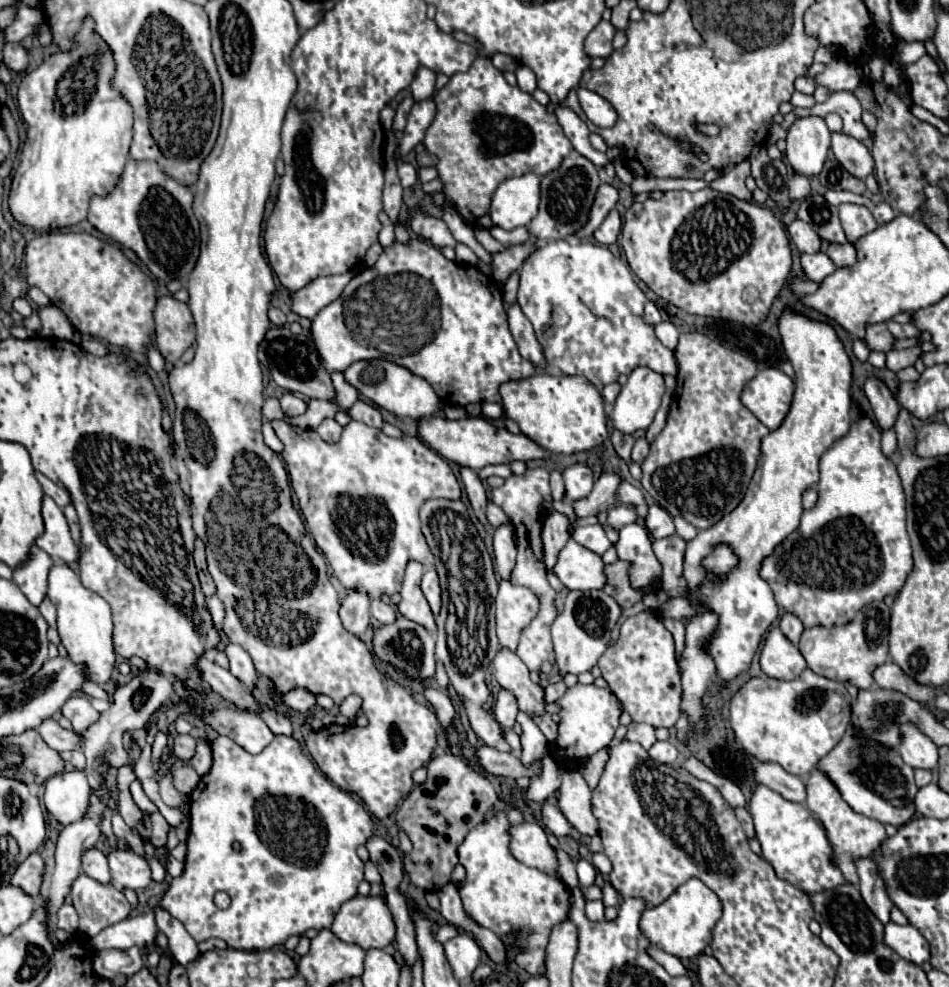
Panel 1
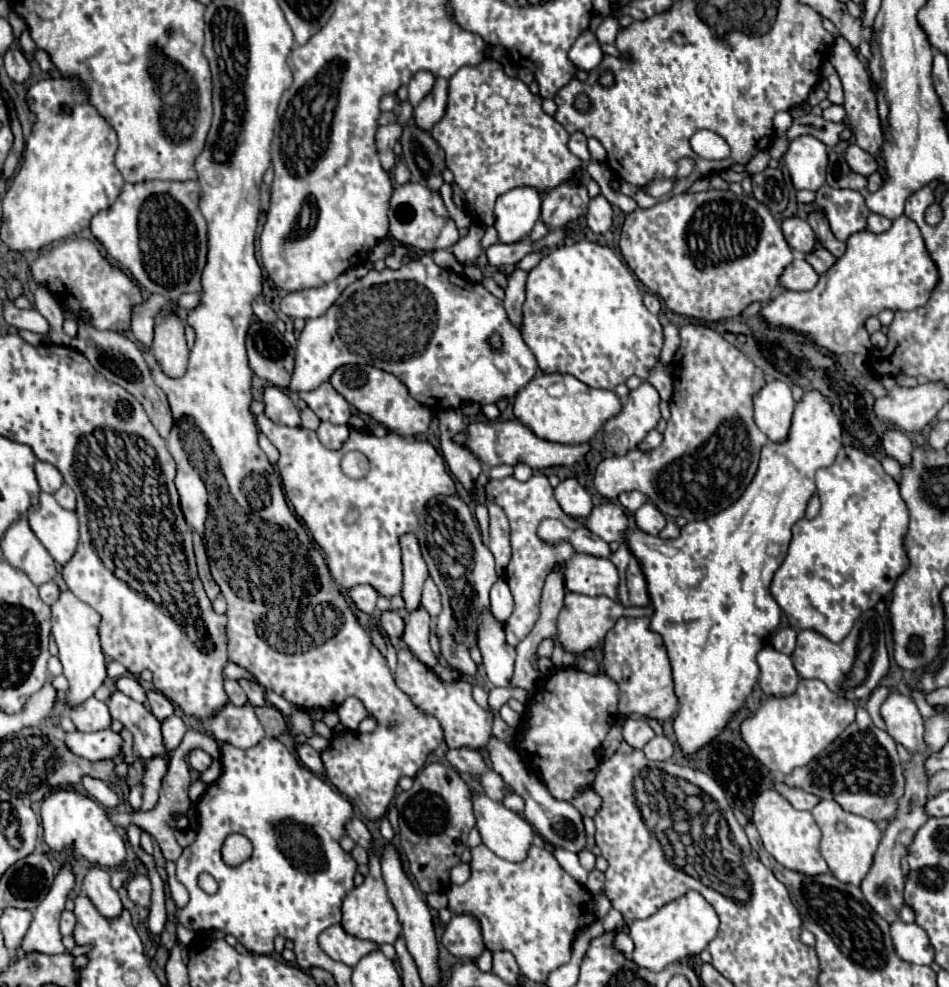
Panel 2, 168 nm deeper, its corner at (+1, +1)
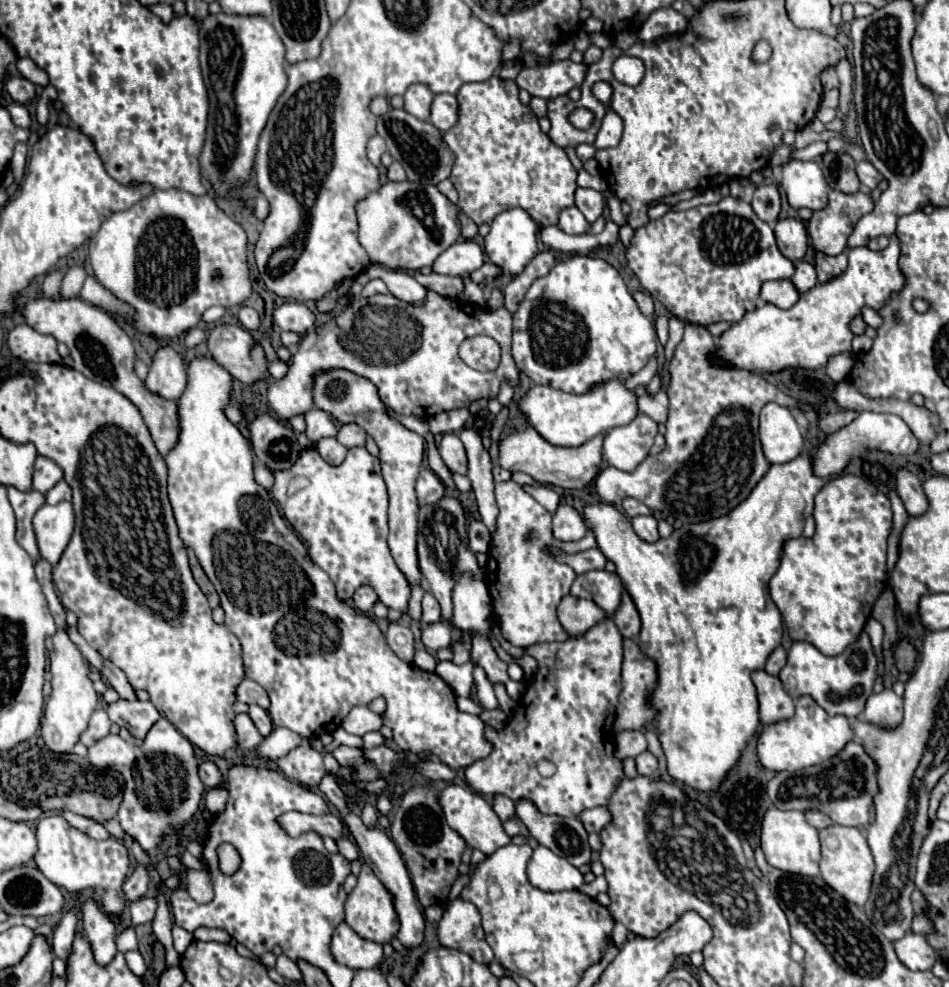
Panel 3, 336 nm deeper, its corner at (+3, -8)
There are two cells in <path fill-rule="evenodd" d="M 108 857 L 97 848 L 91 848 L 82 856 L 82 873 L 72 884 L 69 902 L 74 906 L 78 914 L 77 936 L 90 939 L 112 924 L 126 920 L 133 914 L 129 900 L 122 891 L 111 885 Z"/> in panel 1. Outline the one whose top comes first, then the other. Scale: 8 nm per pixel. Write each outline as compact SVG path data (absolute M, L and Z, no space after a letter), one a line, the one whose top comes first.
M91 848L82 856L82 874L86 874L100 884L107 885L111 882L108 857L97 848Z
M86 874L72 884L69 902L78 914L77 936L90 939L133 914L129 900L111 883L104 885Z

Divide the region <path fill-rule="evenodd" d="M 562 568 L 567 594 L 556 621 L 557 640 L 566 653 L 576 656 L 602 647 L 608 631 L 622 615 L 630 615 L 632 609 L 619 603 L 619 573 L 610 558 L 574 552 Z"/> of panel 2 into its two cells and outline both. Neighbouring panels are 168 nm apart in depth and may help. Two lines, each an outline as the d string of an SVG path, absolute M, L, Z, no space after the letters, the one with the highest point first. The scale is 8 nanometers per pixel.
M574 552L562 568L567 592L618 600L619 573L610 558Z
M567 592L564 605L556 621L558 643L566 653L572 653L574 656L584 654L589 649L595 650L597 647L602 647L608 631L614 627L616 621L622 615L630 615L630 613L632 613L632 609L620 604L619 600Z

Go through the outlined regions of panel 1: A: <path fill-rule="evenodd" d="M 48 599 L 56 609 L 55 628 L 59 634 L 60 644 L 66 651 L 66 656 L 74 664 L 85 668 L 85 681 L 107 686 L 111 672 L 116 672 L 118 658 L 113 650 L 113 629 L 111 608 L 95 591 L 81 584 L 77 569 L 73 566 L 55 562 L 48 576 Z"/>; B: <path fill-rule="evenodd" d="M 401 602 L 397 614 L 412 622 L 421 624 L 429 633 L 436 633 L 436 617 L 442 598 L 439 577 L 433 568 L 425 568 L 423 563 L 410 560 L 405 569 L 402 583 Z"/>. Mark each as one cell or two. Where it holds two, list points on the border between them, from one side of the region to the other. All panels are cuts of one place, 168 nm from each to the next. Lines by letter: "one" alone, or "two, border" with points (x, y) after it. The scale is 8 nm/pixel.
A: one
B: two, border (425, 568), (419, 581), (419, 586), (430, 607), (431, 613), (435, 617)

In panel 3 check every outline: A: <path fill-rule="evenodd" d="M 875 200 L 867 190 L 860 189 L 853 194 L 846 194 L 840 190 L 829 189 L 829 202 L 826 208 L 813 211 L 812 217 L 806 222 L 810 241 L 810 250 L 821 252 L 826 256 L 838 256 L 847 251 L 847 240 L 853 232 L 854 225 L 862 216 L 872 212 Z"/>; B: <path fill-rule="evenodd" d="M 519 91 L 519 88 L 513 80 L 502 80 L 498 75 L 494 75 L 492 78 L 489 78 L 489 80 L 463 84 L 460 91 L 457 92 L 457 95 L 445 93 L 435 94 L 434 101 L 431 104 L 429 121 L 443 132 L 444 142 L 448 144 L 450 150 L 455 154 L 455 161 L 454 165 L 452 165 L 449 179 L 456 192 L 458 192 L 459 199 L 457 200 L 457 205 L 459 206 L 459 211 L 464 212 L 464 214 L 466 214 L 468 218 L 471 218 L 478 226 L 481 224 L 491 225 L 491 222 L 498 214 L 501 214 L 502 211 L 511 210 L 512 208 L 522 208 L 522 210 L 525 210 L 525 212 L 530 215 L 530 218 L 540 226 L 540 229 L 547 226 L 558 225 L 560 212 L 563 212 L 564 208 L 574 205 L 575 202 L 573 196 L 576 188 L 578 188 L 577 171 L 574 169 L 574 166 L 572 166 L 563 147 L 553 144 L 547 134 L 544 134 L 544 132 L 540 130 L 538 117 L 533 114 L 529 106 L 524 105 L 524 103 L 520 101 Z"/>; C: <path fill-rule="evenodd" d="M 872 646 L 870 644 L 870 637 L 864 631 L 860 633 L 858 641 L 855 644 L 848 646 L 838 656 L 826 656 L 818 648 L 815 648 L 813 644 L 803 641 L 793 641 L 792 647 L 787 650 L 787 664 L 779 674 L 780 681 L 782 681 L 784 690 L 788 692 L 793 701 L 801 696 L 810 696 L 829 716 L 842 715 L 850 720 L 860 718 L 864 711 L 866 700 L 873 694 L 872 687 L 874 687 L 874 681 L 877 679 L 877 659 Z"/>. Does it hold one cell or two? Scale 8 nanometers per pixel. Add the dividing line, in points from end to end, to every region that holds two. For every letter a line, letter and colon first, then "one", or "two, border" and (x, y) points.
A: one
B: two, border (456, 95), (458, 104), (457, 120), (443, 133)
C: one

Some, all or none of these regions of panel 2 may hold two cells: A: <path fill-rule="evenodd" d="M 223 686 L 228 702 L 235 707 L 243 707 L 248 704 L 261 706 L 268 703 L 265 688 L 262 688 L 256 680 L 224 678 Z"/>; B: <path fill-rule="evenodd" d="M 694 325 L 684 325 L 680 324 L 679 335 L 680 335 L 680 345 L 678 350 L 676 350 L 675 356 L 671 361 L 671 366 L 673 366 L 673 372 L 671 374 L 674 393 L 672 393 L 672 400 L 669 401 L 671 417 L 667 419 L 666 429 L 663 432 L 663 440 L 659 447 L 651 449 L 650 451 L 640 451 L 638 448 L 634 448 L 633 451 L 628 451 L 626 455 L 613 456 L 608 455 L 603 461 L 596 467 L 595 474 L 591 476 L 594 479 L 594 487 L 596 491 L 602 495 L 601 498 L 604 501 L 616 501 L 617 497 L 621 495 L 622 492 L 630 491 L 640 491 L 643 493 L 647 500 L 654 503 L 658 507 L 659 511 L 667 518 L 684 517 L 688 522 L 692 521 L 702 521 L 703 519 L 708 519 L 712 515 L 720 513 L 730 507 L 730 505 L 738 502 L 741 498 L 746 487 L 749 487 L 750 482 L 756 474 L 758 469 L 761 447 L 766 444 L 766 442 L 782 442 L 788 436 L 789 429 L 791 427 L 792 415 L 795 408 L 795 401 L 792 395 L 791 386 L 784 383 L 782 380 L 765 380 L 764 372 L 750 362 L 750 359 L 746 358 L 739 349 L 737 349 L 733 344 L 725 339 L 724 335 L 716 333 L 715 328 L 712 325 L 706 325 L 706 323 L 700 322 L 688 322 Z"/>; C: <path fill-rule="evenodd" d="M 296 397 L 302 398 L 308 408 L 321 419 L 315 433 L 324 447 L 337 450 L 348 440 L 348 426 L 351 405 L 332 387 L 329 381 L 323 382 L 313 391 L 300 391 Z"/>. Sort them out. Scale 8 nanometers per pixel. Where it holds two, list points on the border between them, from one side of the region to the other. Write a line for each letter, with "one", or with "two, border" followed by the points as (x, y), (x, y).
A: two, border (238, 680), (239, 686), (250, 703)
B: two, border (767, 381), (752, 396), (751, 402), (752, 418), (769, 440)
C: two, border (321, 422), (334, 423), (347, 424)

